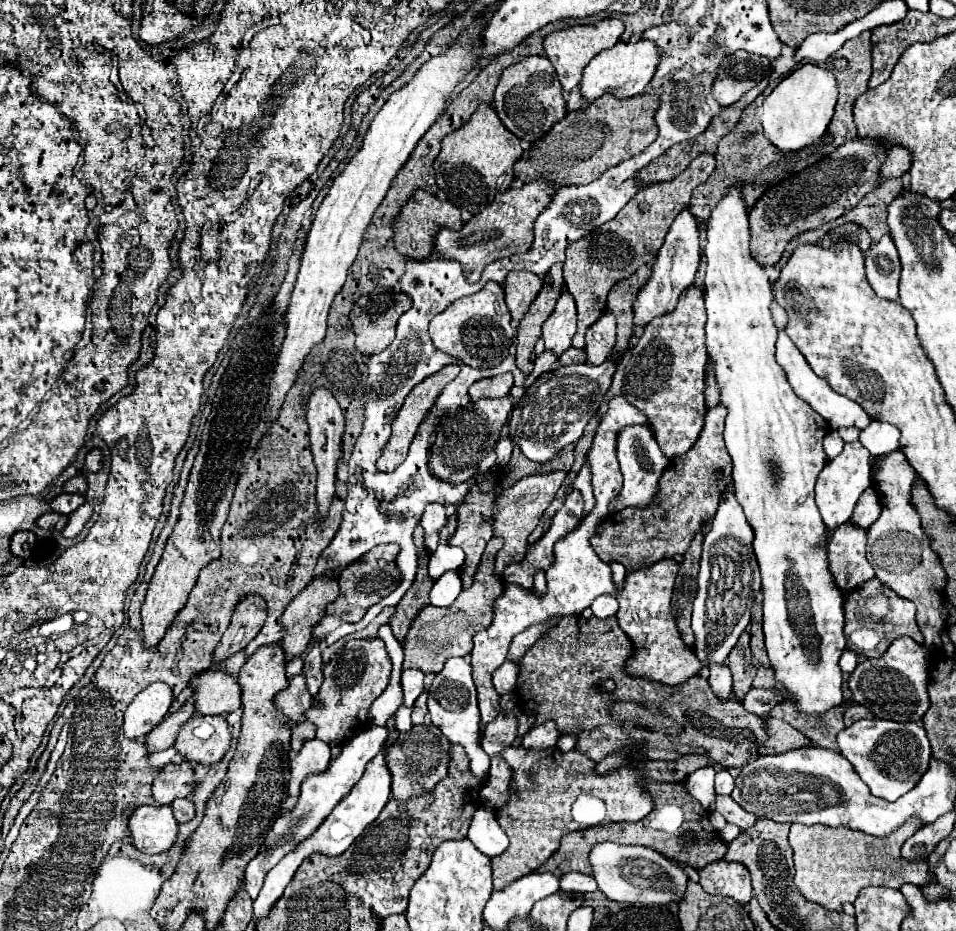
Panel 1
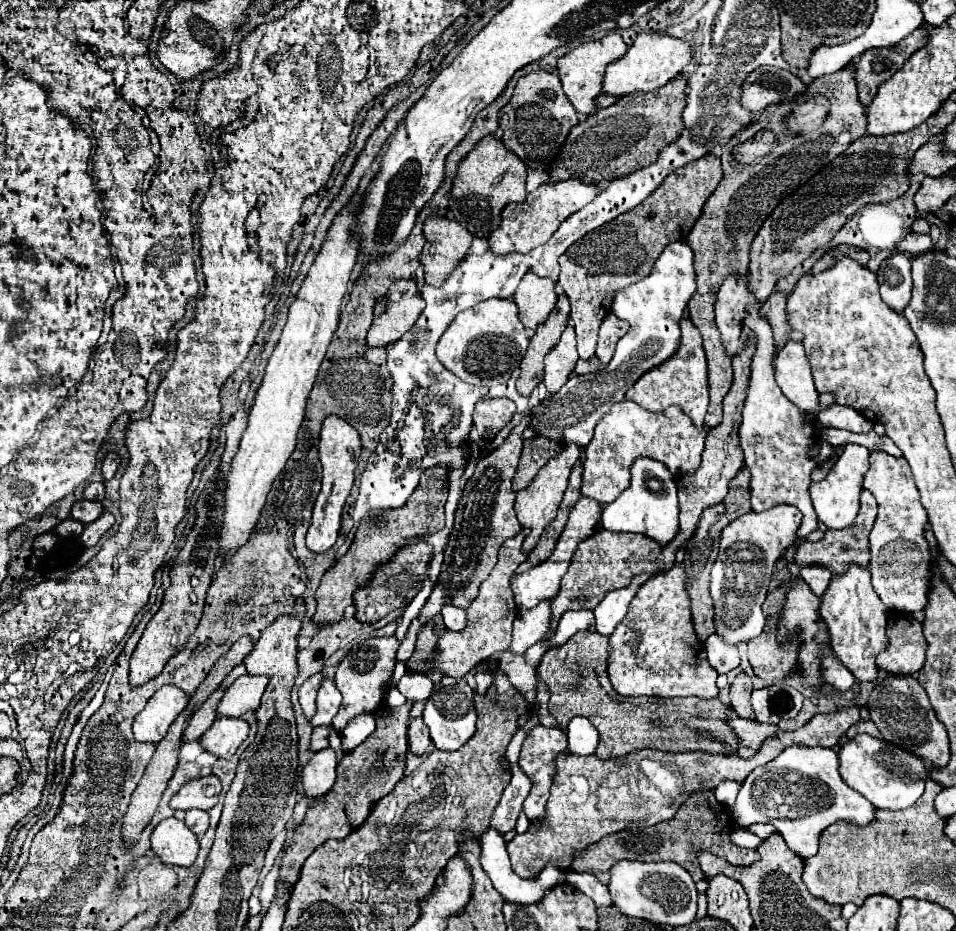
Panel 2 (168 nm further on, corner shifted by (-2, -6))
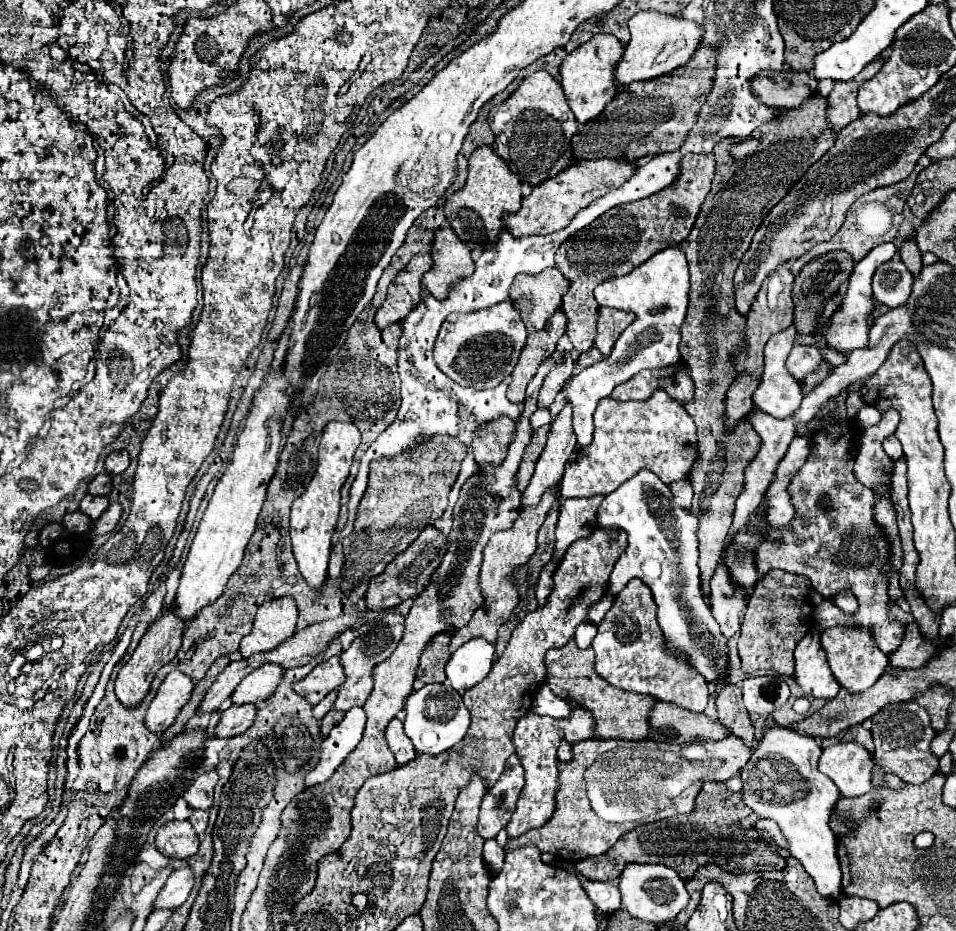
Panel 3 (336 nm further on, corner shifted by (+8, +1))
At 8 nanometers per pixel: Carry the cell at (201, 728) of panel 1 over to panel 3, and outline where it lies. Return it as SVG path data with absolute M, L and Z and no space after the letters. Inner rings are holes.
M242 704L242 706L230 706L228 710L220 712L220 722L214 728L216 738L232 738L238 734L244 734L254 716L256 716L256 706L254 704Z

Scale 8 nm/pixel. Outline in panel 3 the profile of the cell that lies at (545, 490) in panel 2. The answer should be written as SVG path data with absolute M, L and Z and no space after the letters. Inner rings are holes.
M564 406L562 412L552 422L546 448L536 462L536 470L532 474L528 488L522 492L520 498L522 508L538 504L544 492L562 482L564 468L574 450L576 450L576 434L572 430L572 408Z

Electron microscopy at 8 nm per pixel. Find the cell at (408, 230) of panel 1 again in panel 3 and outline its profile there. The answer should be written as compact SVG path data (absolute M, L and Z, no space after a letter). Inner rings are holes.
M450 226L436 230L434 234L434 242L432 242L432 268L424 274L422 284L426 286L426 290L430 294L434 294L436 298L446 298L448 286L462 278L472 274L474 270L474 262L470 258L470 248L466 242L460 242L460 238L456 238L454 230L450 230Z

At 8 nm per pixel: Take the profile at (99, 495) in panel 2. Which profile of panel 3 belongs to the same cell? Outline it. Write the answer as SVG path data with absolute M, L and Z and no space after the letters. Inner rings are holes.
M98 474L88 482L88 492L92 496L106 496L110 492L108 484L110 484L110 476L108 474Z

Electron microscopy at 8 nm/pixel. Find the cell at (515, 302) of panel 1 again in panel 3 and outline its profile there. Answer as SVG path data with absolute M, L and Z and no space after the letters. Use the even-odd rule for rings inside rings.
M548 268L540 274L518 274L510 286L510 300L522 316L528 332L542 330L546 320L562 306L562 296L568 282L558 268Z

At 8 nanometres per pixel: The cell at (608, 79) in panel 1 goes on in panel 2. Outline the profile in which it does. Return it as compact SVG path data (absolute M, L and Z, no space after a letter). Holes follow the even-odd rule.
M640 33L636 43L628 49L626 57L616 61L614 65L608 65L604 75L604 93L628 95L634 91L656 91L664 87L672 77L680 75L690 61L692 47L688 41L664 33Z

